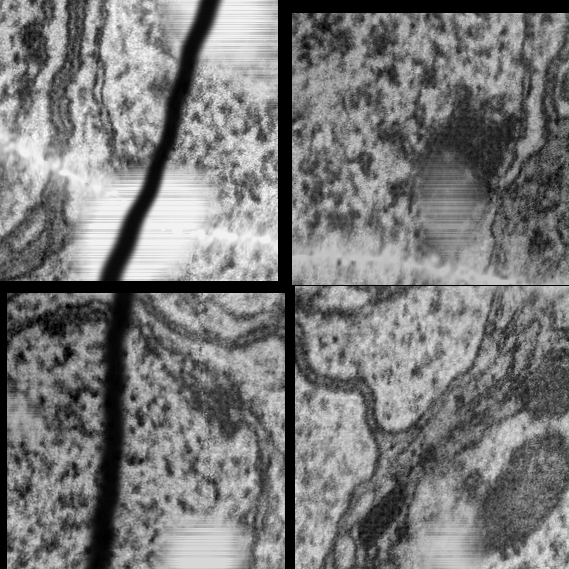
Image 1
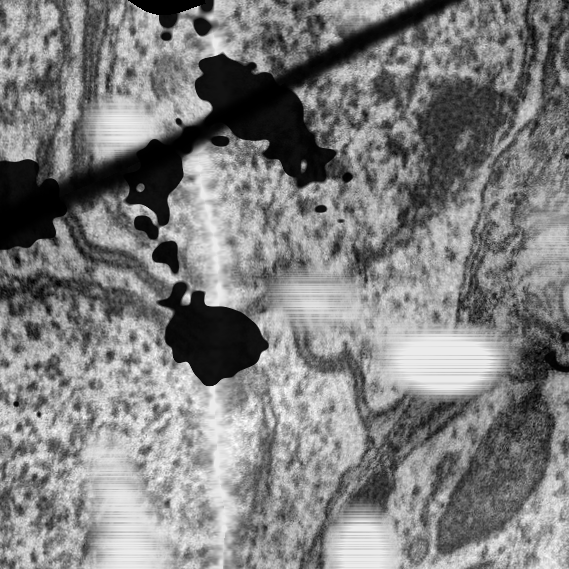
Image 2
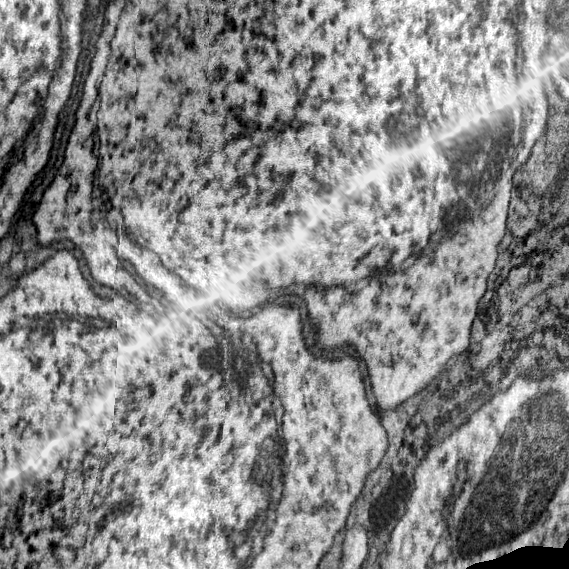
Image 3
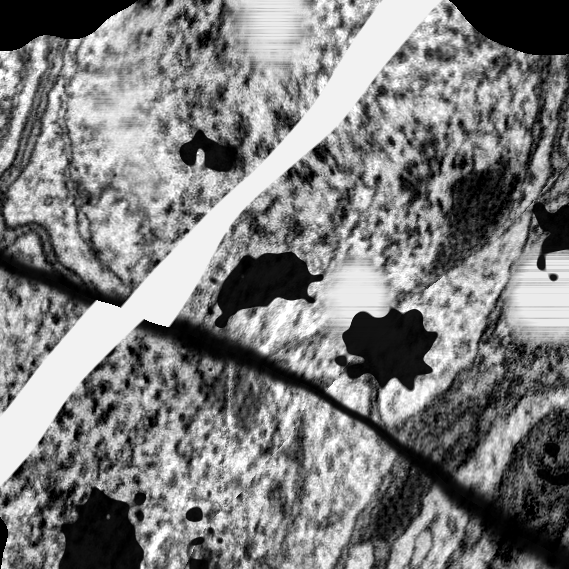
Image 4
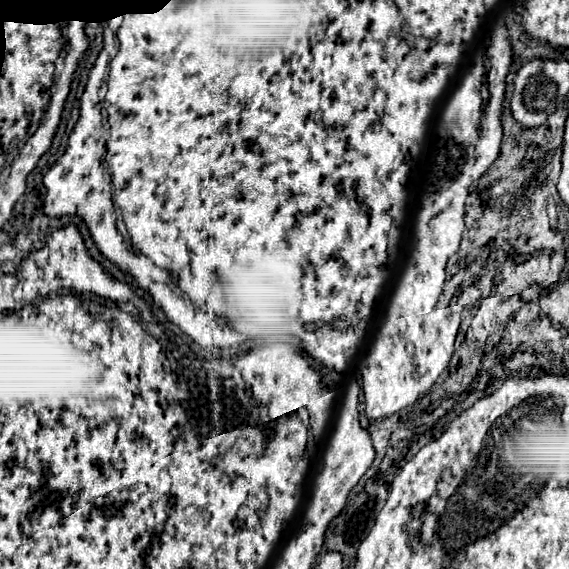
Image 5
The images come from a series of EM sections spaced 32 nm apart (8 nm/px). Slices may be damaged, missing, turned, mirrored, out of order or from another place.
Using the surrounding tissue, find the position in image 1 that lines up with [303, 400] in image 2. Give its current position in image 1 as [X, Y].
[306, 416]

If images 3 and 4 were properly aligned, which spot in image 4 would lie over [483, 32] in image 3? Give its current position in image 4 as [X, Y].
[510, 77]

